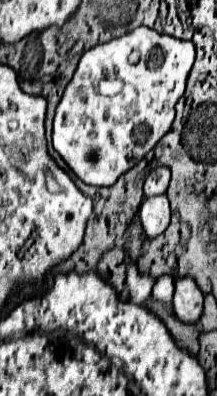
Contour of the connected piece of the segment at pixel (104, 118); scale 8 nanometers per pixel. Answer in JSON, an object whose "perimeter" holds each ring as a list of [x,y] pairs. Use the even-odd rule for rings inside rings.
{"perimeter":[[[138,27],[122,37],[116,37],[108,43],[100,43],[86,53],[82,53],[78,69],[70,83],[64,89],[62,101],[56,107],[52,143],[54,149],[62,155],[68,167],[88,185],[104,187],[116,183],[116,179],[132,169],[170,129],[174,121],[174,105],[186,89],[186,79],[196,59],[196,47],[192,41],[176,39],[172,35],[158,33],[150,27]],[[106,77],[118,77],[124,81],[120,93],[104,97],[98,89],[98,83]]]}

